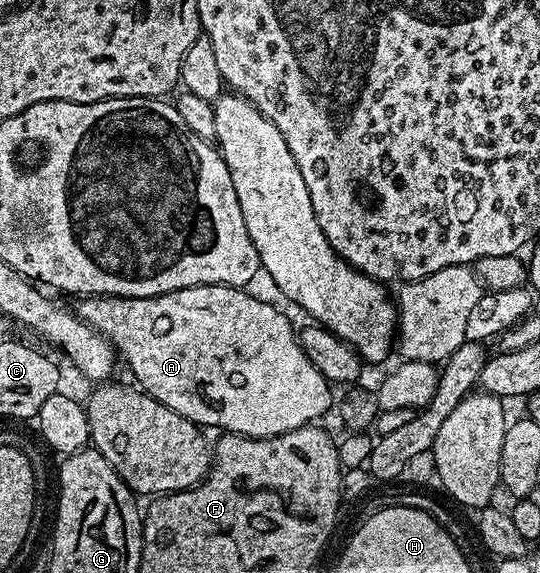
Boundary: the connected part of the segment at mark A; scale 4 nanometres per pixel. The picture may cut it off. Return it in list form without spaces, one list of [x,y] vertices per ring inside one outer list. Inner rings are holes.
[[[202,284],[192,288],[182,288],[166,292],[160,296],[85,296],[76,299],[73,304],[73,311],[76,316],[81,317],[93,330],[97,330],[115,349],[116,353],[127,363],[129,371],[135,375],[134,383],[146,395],[169,406],[169,410],[177,410],[181,418],[189,418],[189,422],[198,424],[204,429],[223,428],[224,433],[236,436],[254,436],[256,438],[270,438],[280,436],[289,430],[303,428],[306,424],[319,422],[327,412],[331,404],[332,385],[313,366],[313,362],[305,354],[305,350],[299,345],[296,325],[291,325],[291,320],[283,312],[278,312],[267,300],[258,300],[250,296],[243,288],[231,288],[228,284]]]

